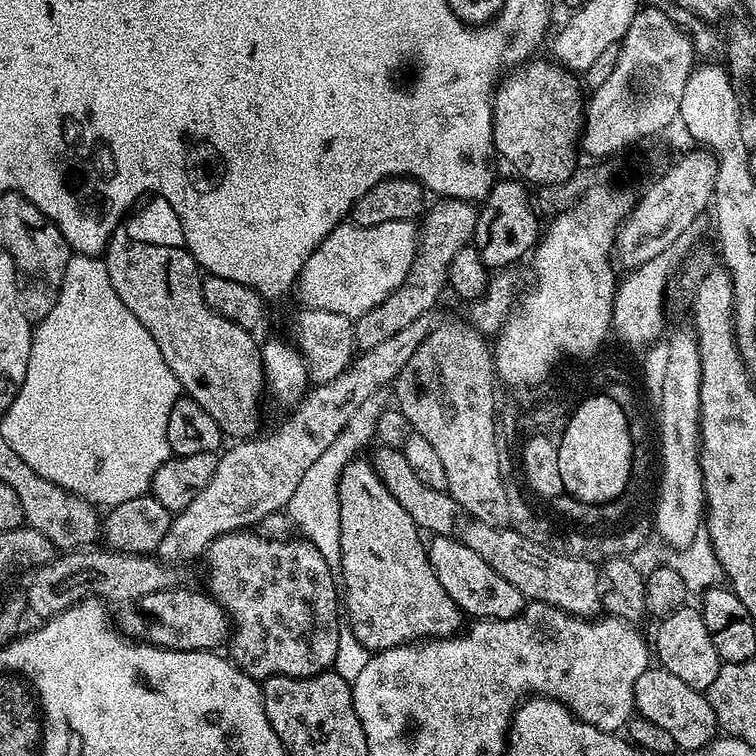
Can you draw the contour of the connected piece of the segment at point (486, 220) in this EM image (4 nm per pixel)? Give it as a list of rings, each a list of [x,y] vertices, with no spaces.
[[[497,179],[476,214],[474,247],[480,251],[482,262],[490,270],[508,270],[516,266],[512,264],[518,263],[524,255],[525,259],[542,235],[541,217],[533,197],[532,200],[528,197],[529,189],[519,179],[511,179]]]

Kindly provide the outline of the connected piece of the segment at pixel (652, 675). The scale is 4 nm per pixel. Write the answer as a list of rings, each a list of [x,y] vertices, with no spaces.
[[[649,666],[640,677],[634,682],[635,711],[642,718],[655,722],[667,730],[676,743],[677,749],[688,751],[688,754],[695,754],[698,749],[717,739],[718,725],[716,715],[710,706],[705,693],[686,686],[670,670],[659,666]]]

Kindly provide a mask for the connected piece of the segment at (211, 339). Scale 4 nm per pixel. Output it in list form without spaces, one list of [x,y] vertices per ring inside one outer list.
[[[117,230],[108,239],[102,259],[110,274],[114,294],[118,294],[126,310],[130,310],[130,314],[150,330],[150,338],[158,342],[158,350],[162,350],[166,366],[174,370],[174,378],[178,378],[183,395],[198,402],[198,406],[218,422],[225,437],[233,436],[231,439],[236,442],[255,437],[256,427],[260,424],[260,399],[266,396],[264,353],[249,329],[222,318],[222,314],[206,306],[206,298],[202,294],[202,269],[187,248],[146,246],[146,242],[134,242],[123,231]]]

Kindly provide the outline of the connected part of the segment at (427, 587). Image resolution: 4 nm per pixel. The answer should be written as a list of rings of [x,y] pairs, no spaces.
[[[354,458],[347,463],[338,482],[342,514],[342,558],[338,576],[342,581],[342,608],[348,611],[347,627],[354,638],[362,642],[362,646],[366,646],[372,654],[384,648],[393,648],[396,644],[456,635],[462,628],[462,613],[454,598],[446,594],[446,589],[442,587],[442,582],[438,582],[430,566],[425,541],[420,541],[421,529],[416,527],[414,518],[402,510],[398,498],[386,490],[374,464],[362,459]]]

